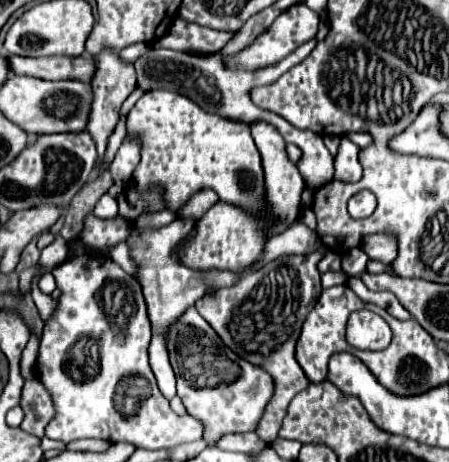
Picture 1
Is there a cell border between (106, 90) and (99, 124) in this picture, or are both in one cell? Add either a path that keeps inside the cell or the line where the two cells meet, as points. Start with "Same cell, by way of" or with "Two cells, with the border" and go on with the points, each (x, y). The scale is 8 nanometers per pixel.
Same cell, by way of (98, 106)

